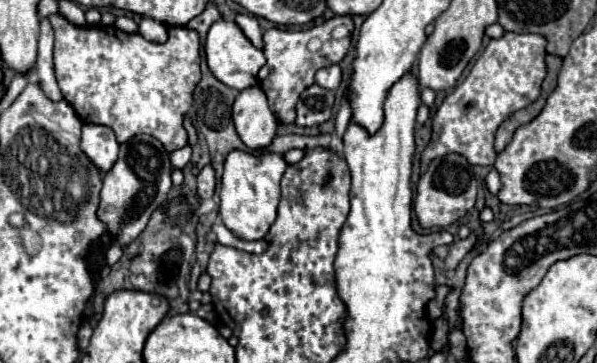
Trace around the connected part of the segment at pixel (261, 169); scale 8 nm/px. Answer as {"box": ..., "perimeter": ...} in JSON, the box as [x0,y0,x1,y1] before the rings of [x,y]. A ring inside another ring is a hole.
{"box":[219,149,287,241],"perimeter":[[[233,149],[225,159],[221,177],[221,205],[219,217],[235,235],[247,241],[263,239],[277,219],[277,205],[281,199],[279,181],[287,169],[287,161],[279,153],[247,153]]]}

